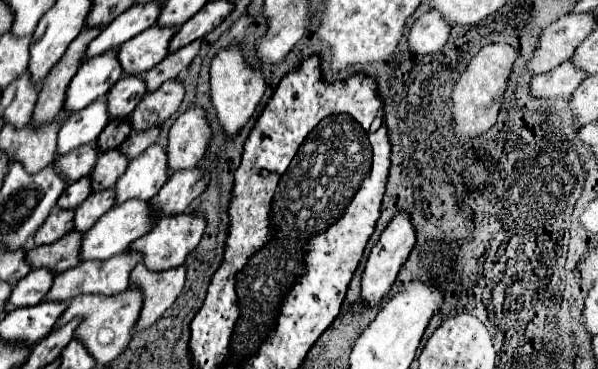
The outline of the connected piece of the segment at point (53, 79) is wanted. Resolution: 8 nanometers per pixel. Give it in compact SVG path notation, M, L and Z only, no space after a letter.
M99 27L99 31L85 31L83 29L81 35L75 41L71 41L65 55L59 59L59 63L55 63L55 67L43 79L39 99L37 99L37 105L33 111L33 119L31 119L35 125L45 125L45 123L53 121L53 117L63 109L63 99L65 99L67 87L85 57L87 45L99 33L101 33L101 27Z

